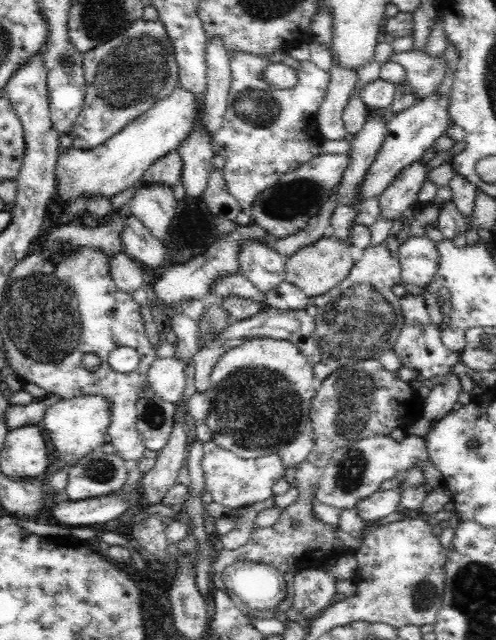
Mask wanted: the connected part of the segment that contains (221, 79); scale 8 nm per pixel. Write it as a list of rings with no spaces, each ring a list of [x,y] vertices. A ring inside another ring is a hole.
[[[214,36],[206,42],[207,91],[203,126],[208,134],[214,134],[222,126],[222,116],[227,108],[227,96],[231,86],[230,56],[221,38]]]

